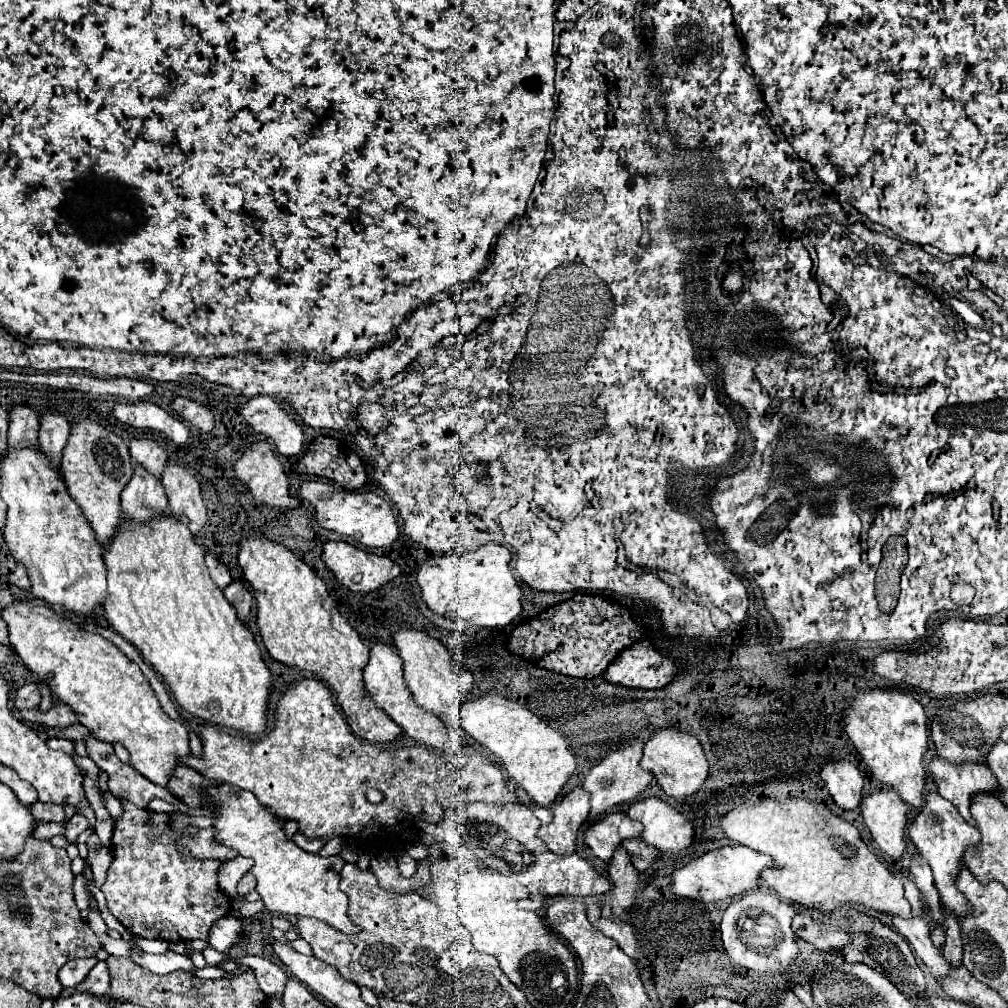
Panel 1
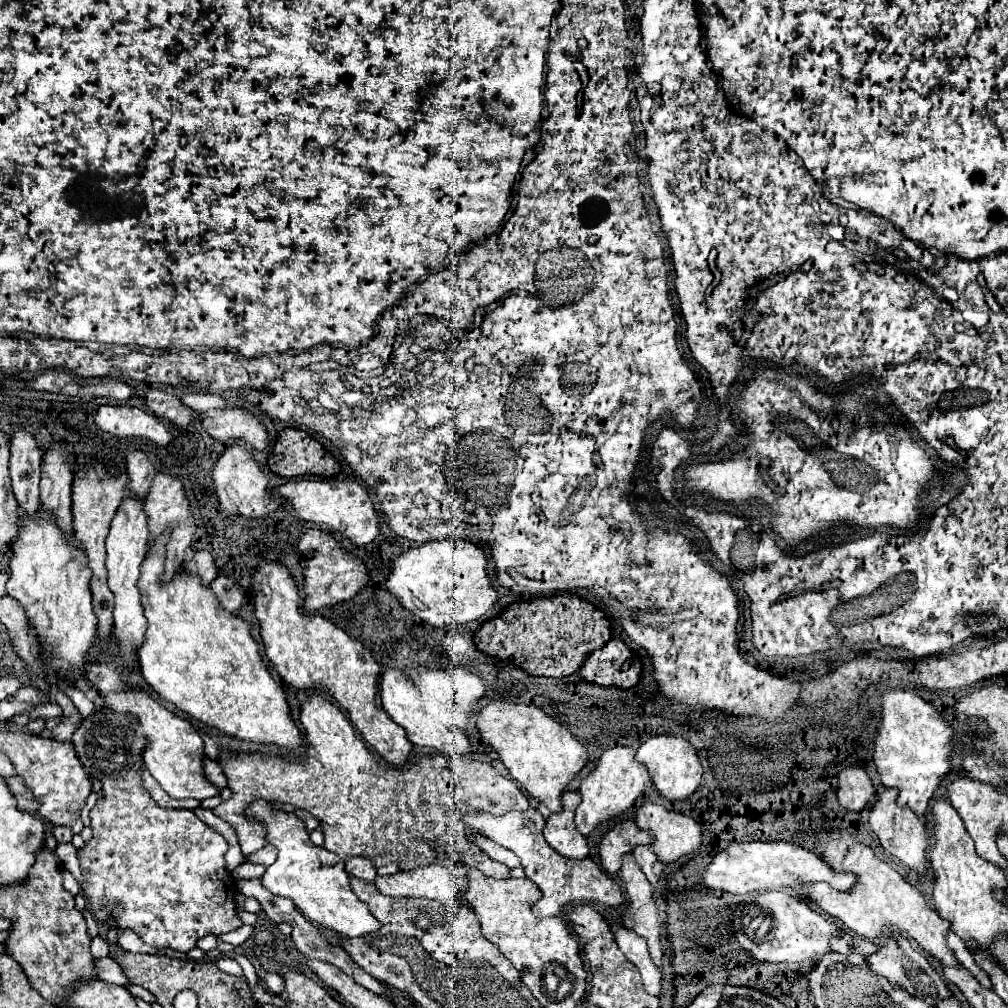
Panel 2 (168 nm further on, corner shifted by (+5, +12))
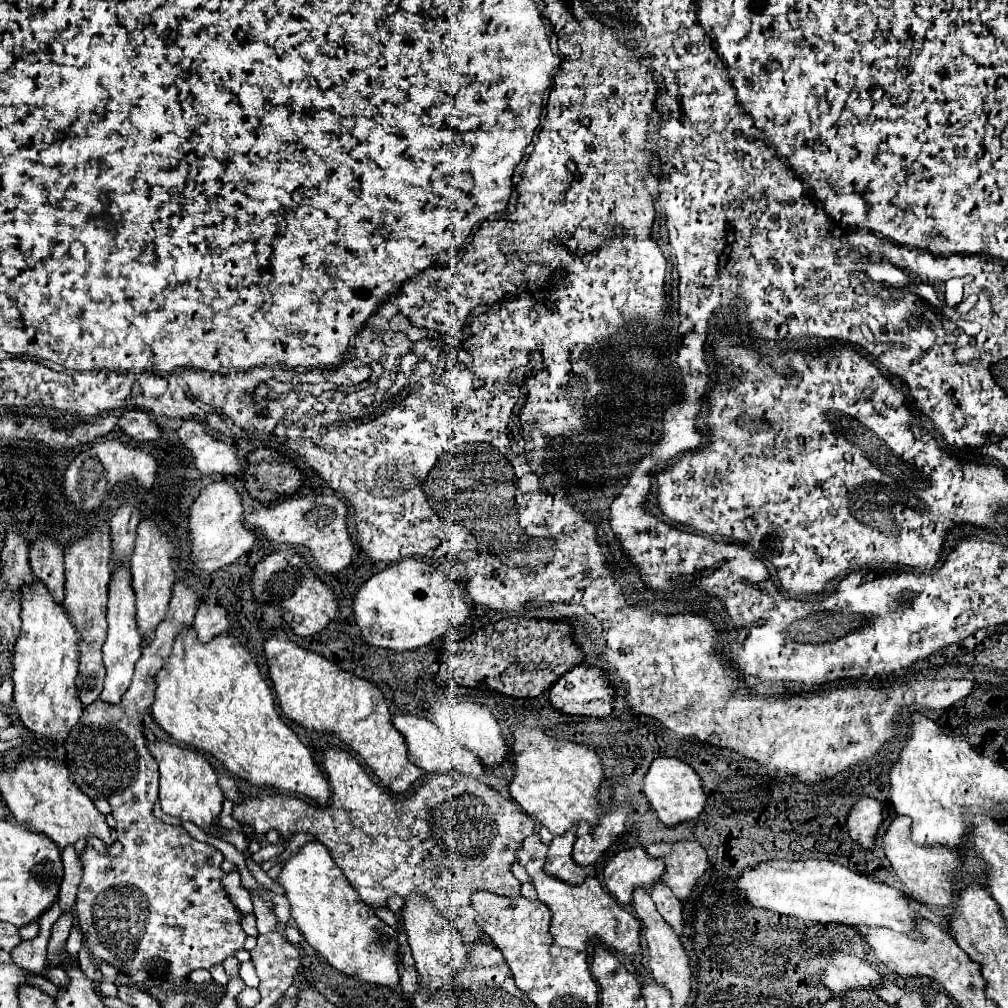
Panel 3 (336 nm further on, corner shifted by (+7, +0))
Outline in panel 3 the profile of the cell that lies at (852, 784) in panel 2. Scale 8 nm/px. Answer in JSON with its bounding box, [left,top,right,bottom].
[848,796,882,850]

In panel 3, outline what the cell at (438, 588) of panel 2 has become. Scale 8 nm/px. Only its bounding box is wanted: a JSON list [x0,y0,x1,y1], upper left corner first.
[352,558,470,652]

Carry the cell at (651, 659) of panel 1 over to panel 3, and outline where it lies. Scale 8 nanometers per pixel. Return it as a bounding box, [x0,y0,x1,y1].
[550,666,612,718]

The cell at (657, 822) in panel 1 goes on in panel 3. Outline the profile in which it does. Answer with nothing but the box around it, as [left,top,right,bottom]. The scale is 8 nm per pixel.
[646,842,708,902]

